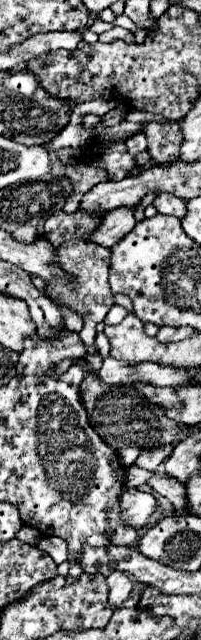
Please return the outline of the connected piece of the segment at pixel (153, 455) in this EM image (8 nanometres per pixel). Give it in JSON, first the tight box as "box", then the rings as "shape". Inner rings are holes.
{"box":[136,443,176,471],"shape":[[[176,443],[174,445],[166,445],[166,447],[158,447],[158,449],[146,449],[142,451],[142,455],[138,457],[136,461],[136,467],[142,467],[146,471],[156,471],[158,465],[170,457],[170,453],[174,451]]]}

